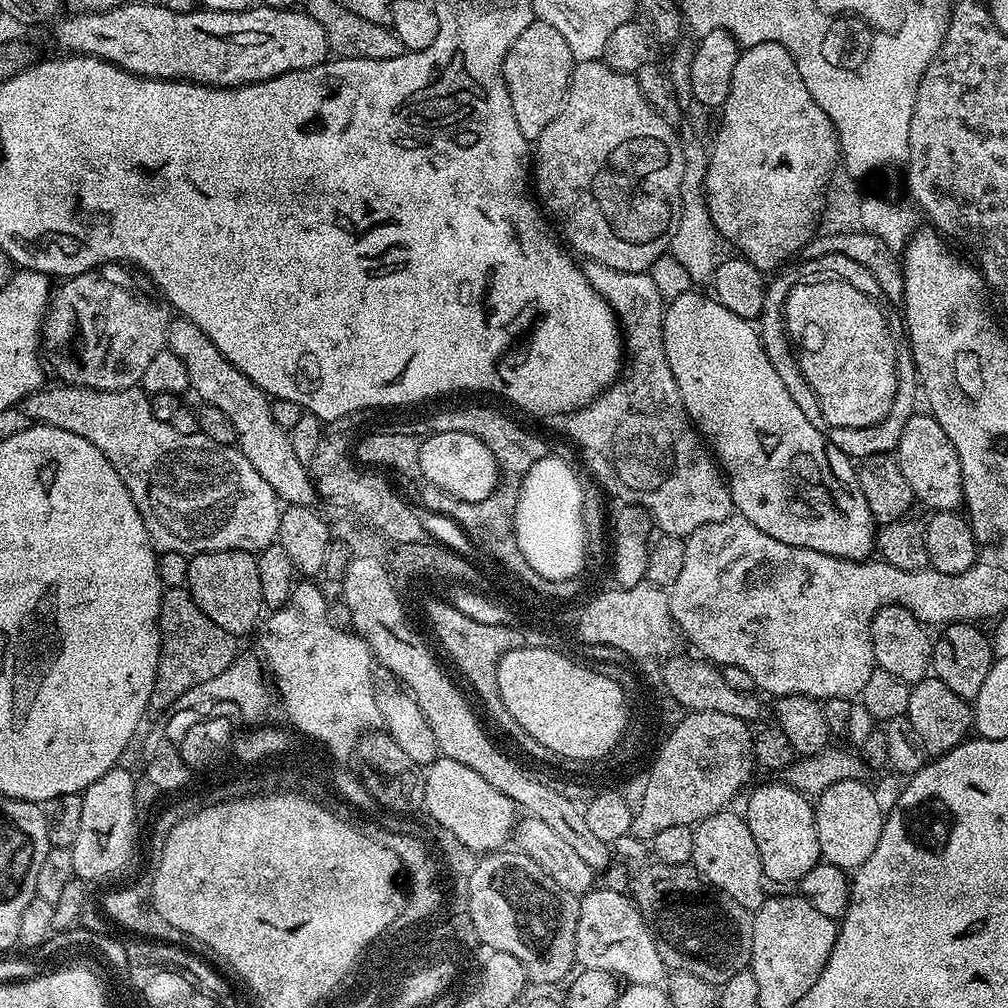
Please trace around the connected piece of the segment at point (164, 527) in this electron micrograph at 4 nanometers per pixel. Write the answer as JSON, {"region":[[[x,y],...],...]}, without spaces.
{"region":[[[60,384],[56,388],[41,386],[22,401],[29,421],[48,424],[58,430],[70,430],[78,438],[86,438],[118,470],[130,498],[142,514],[142,522],[152,540],[152,547],[160,552],[181,552],[193,557],[198,552],[242,550],[258,554],[264,548],[277,543],[279,518],[282,509],[276,491],[250,466],[240,449],[230,444],[210,442],[200,431],[194,434],[178,434],[174,426],[154,418],[150,410],[150,396],[143,388],[127,388],[117,392],[99,392],[93,388],[76,388],[73,384]]]}

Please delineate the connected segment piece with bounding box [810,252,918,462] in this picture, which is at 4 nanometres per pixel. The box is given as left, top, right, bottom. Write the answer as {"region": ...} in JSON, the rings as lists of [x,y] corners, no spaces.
{"region":[[[831,252],[825,256],[817,256],[811,261],[810,266],[816,271],[815,275],[820,278],[831,278],[850,283],[855,289],[866,294],[867,298],[872,299],[878,306],[878,310],[885,316],[888,323],[890,334],[893,336],[894,346],[897,352],[897,393],[894,395],[893,406],[890,412],[876,425],[866,426],[865,428],[831,428],[827,429],[828,441],[838,450],[842,450],[853,461],[865,460],[867,456],[886,456],[895,453],[898,442],[902,438],[902,430],[906,430],[906,422],[917,411],[916,396],[918,400],[918,377],[916,374],[916,363],[912,357],[912,347],[908,341],[908,328],[904,324],[904,313],[897,305],[886,298],[882,286],[878,286],[878,281],[874,279],[874,274],[866,270],[866,266],[861,266],[859,262],[854,262],[854,258],[846,258],[846,254]]]}

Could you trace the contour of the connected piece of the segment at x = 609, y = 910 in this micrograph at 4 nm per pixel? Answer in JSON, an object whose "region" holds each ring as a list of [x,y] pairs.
{"region":[[[596,886],[585,896],[579,897],[579,902],[576,964],[581,969],[606,970],[628,984],[659,985],[665,979],[666,965],[662,954],[658,954],[652,931],[635,903],[625,893]]]}

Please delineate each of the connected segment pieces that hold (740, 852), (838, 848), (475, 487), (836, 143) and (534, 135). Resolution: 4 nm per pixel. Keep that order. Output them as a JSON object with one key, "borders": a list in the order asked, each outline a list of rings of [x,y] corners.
{"borders":[[[[731,811],[715,812],[710,818],[695,825],[692,833],[694,850],[690,864],[713,888],[730,894],[730,898],[734,898],[734,902],[742,907],[755,910],[764,905],[766,877],[758,858],[758,846],[754,846],[754,834],[750,834],[747,820],[743,815],[736,813],[735,816]]],[[[843,780],[820,793],[814,804],[818,846],[825,861],[845,870],[861,868],[874,854],[878,838],[882,838],[882,826],[886,815],[880,809],[881,797],[875,787],[864,780]]],[[[434,433],[420,440],[418,466],[421,477],[433,484],[433,489],[449,497],[466,502],[482,502],[486,499],[500,479],[500,470],[496,467],[494,454],[473,434]]],[[[762,42],[758,46],[750,46],[749,48],[743,49],[741,51],[740,57],[738,58],[738,63],[734,66],[734,78],[730,81],[730,94],[726,98],[724,107],[722,109],[722,115],[724,117],[720,120],[720,129],[716,132],[716,141],[710,144],[710,151],[708,153],[708,169],[705,172],[705,182],[704,182],[704,197],[707,200],[707,204],[711,206],[715,213],[716,222],[723,228],[724,232],[727,232],[728,236],[731,236],[733,240],[736,240],[737,244],[741,244],[741,248],[744,248],[748,252],[749,256],[752,256],[752,260],[756,260],[756,263],[764,271],[768,265],[776,264],[778,259],[783,259],[784,256],[790,252],[793,255],[800,254],[802,247],[800,244],[804,243],[805,237],[808,236],[809,229],[812,228],[813,217],[816,217],[817,212],[824,212],[826,206],[824,205],[824,191],[828,188],[828,183],[832,180],[832,171],[835,170],[836,164],[838,168],[838,161],[841,159],[842,153],[840,150],[840,140],[836,137],[836,127],[830,122],[830,118],[826,118],[826,110],[822,110],[822,106],[818,106],[818,102],[814,102],[814,98],[810,94],[810,90],[806,90],[806,82],[802,82],[802,74],[798,70],[798,66],[794,62],[792,57],[792,52],[786,50],[786,46],[782,46],[778,42]]],[[[534,22],[514,38],[508,47],[504,59],[504,81],[506,90],[510,90],[510,106],[514,110],[514,118],[518,122],[518,130],[530,142],[535,142],[554,122],[558,110],[562,110],[564,99],[570,86],[574,61],[570,54],[570,46],[558,30],[549,24]]]]}

